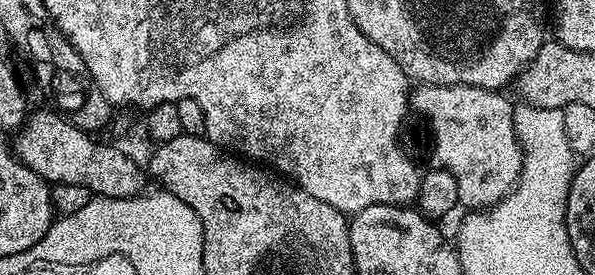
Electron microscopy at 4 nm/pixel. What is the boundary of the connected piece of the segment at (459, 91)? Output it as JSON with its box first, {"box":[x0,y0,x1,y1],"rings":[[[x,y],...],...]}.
{"box":[411,84,521,212],"rings":[[[421,84],[412,91],[411,106],[414,111],[418,110],[421,114],[426,114],[429,117],[429,130],[433,133],[433,154],[437,157],[436,165],[440,169],[451,172],[451,176],[455,176],[455,184],[459,184],[459,203],[464,209],[469,212],[476,212],[478,210],[488,210],[489,207],[497,205],[502,202],[513,187],[516,186],[517,181],[521,178],[521,145],[517,139],[515,132],[515,124],[513,123],[513,108],[514,103],[508,102],[504,98],[504,93],[488,90],[487,88],[479,88],[478,86],[430,86],[428,84]]]}

